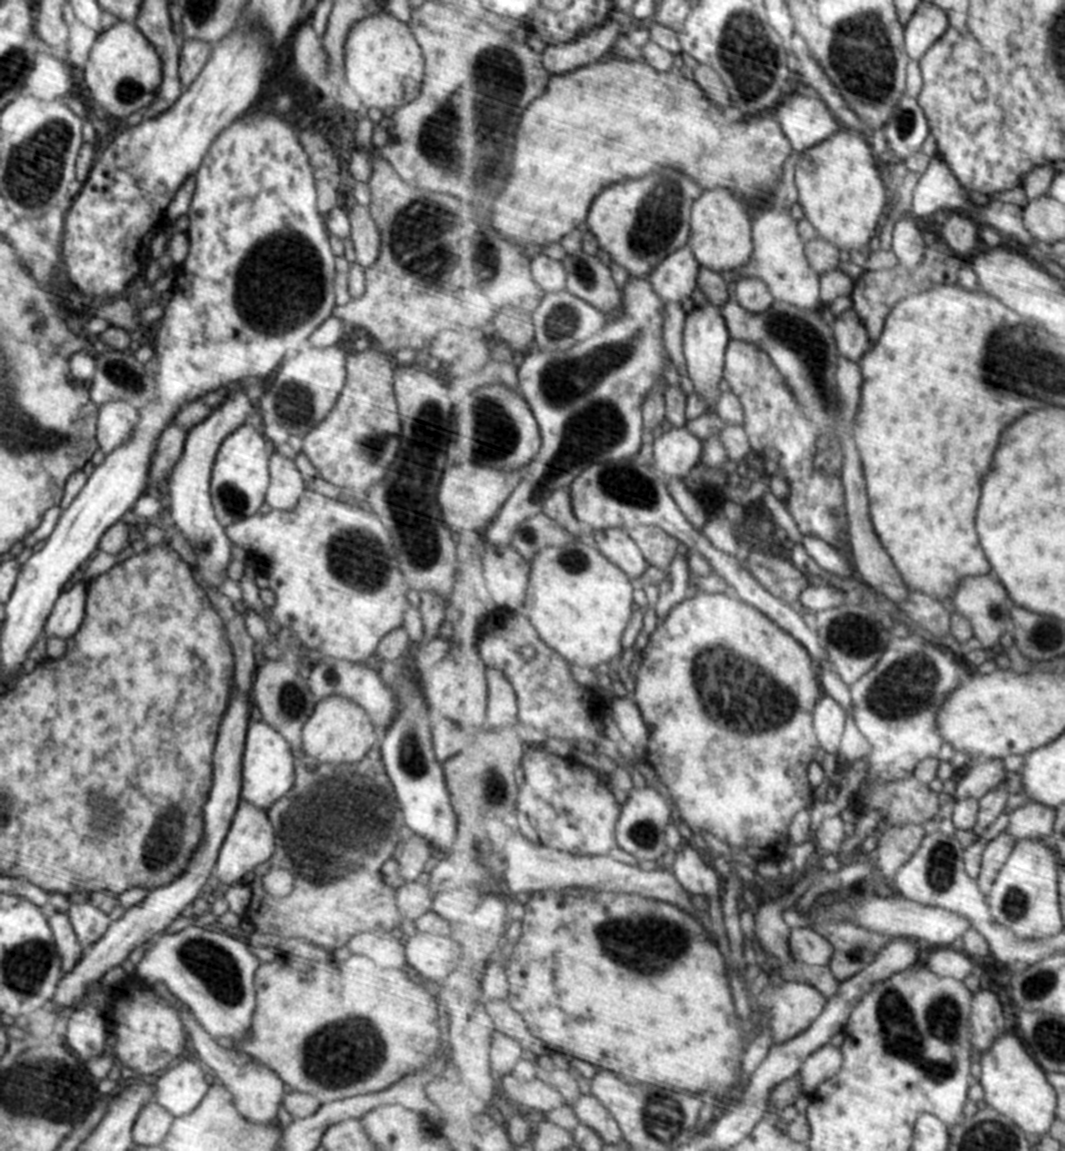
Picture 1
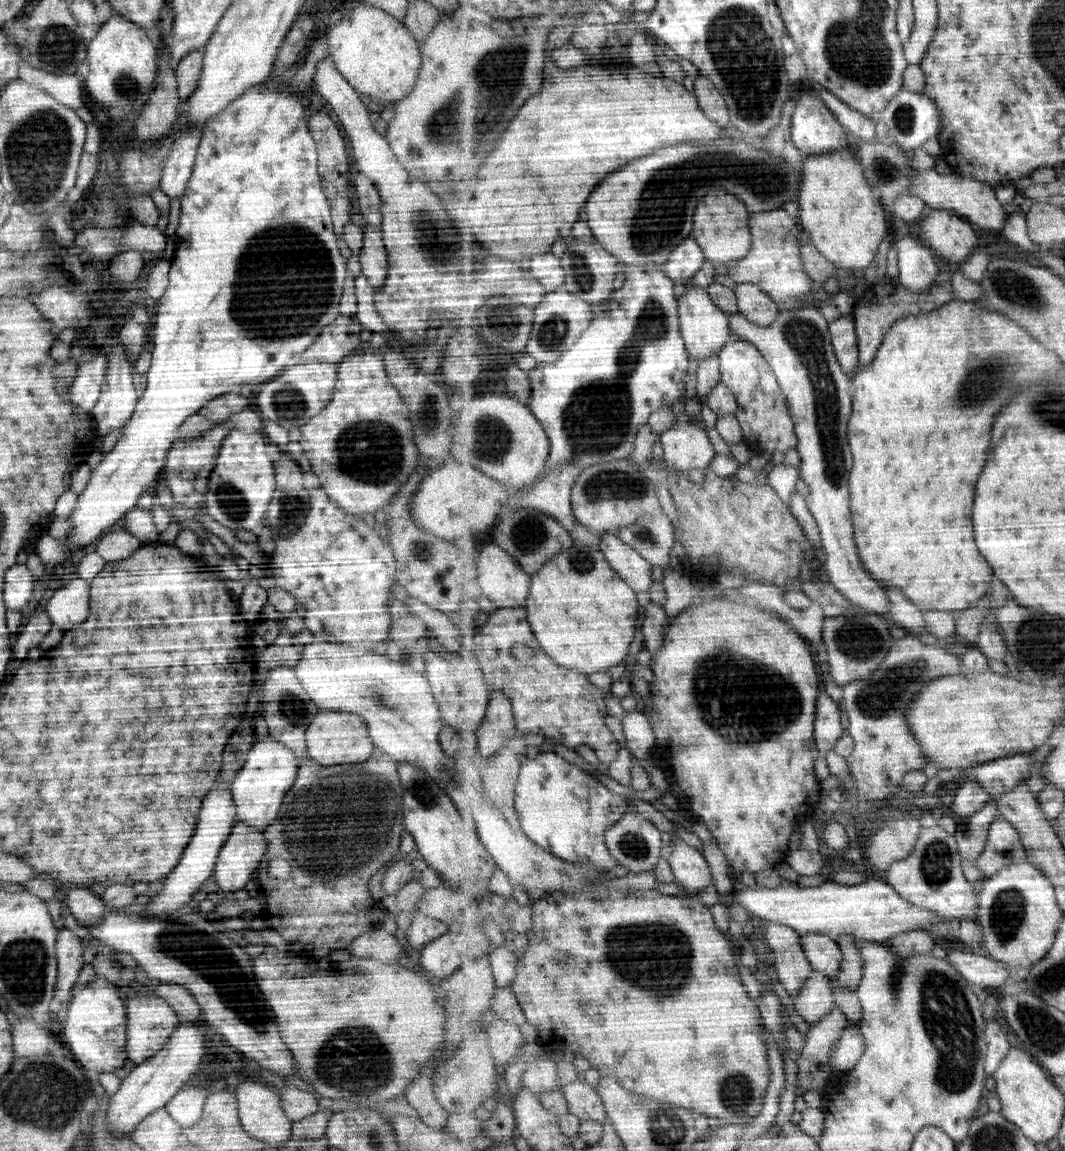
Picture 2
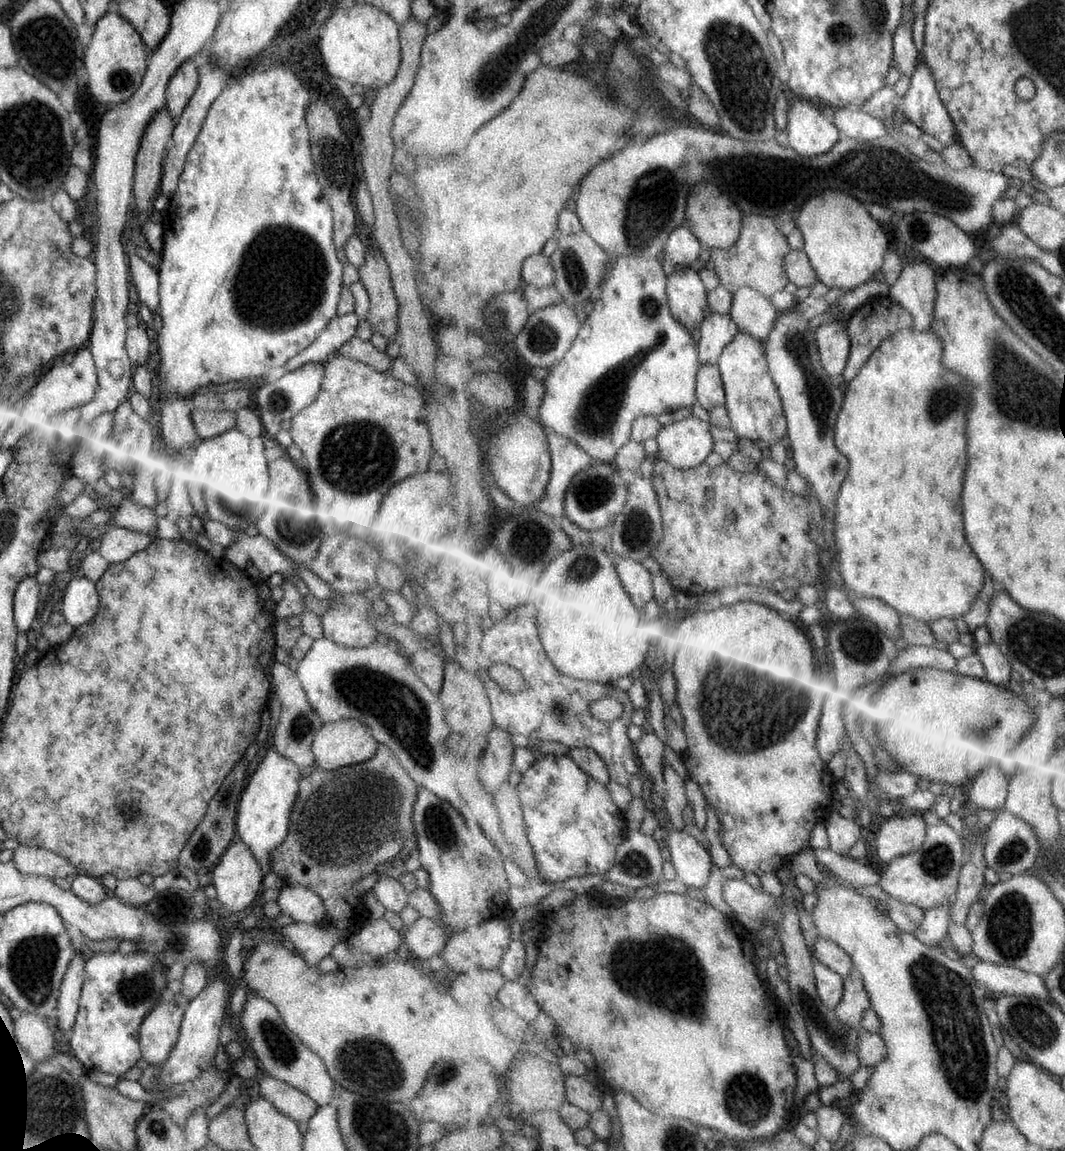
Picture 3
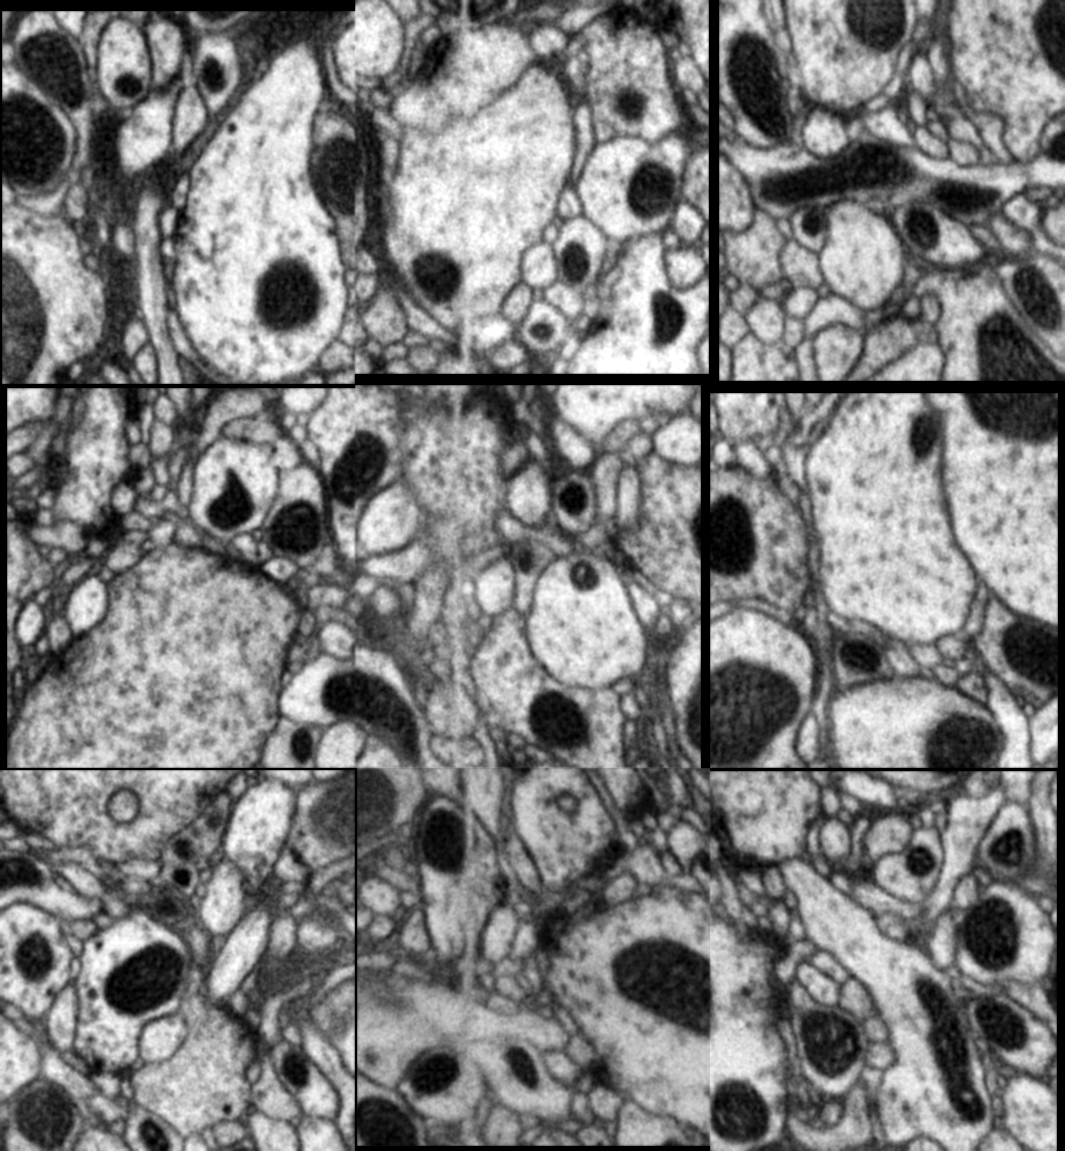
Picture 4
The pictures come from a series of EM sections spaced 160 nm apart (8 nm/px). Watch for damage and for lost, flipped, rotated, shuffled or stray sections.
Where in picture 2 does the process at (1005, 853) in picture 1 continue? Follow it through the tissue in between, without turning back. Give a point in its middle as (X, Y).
(1004, 847)

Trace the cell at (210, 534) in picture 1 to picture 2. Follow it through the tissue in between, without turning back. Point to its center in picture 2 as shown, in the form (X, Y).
(188, 463)

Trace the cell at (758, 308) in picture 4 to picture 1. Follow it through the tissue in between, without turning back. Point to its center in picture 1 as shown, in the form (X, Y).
(753, 294)

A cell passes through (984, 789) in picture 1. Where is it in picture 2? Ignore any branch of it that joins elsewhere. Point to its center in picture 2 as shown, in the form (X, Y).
(999, 777)

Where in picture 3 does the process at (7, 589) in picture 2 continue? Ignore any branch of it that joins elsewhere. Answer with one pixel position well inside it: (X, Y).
(25, 601)

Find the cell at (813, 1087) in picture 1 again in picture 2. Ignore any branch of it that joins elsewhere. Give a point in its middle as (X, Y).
(851, 1047)

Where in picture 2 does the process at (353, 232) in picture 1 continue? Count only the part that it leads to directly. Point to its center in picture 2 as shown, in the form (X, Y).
(373, 257)

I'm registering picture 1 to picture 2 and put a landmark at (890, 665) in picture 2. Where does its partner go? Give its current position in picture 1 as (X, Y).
(890, 665)

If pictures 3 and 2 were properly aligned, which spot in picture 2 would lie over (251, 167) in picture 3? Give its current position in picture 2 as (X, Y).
(256, 169)

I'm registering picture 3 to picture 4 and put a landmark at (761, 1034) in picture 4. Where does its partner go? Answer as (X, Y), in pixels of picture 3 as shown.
(774, 1033)

